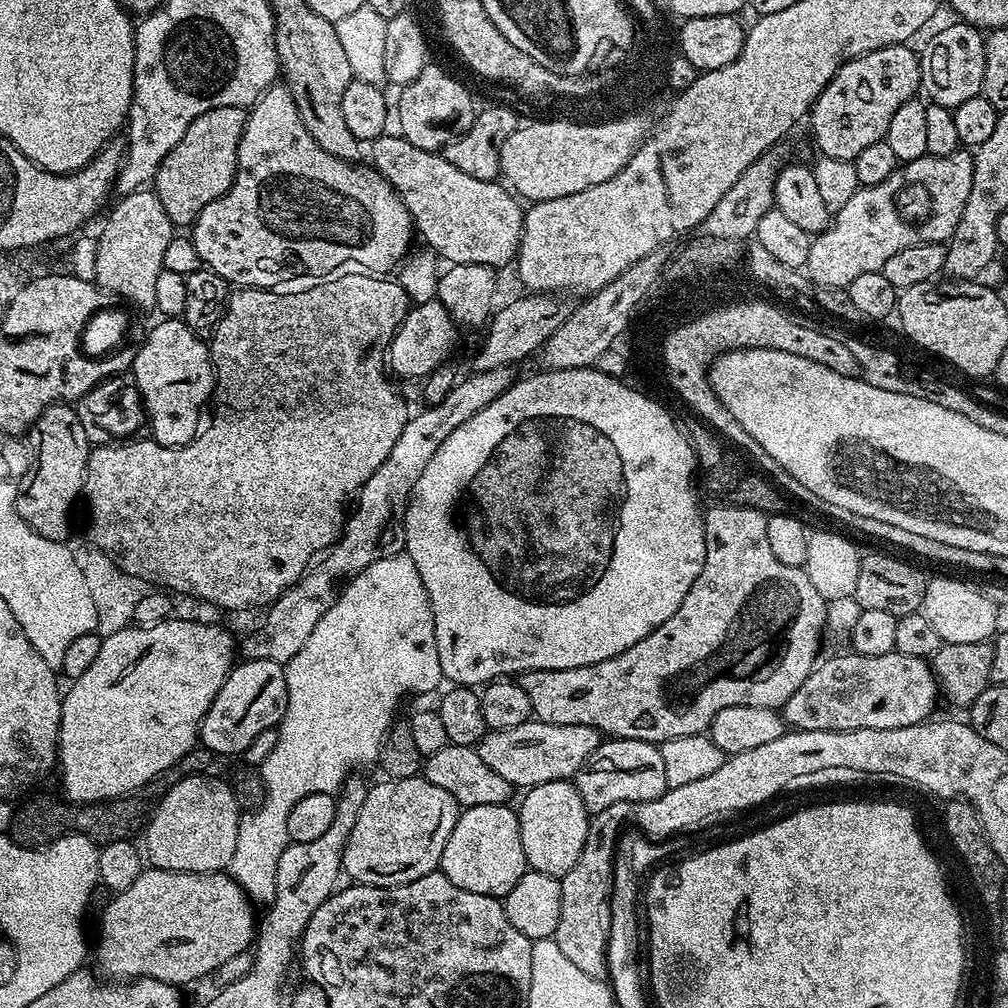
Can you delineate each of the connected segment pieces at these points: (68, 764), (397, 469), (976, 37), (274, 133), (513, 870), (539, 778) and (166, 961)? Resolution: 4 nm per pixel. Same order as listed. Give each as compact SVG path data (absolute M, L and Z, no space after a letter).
M169 618L158 622L158 626L150 626L149 628L129 626L103 637L98 650L98 658L94 658L94 666L89 666L86 674L82 674L82 678L71 681L67 685L69 688L66 688L60 702L58 773L60 772L60 780L64 783L65 794L63 793L63 795L71 803L99 804L102 800L114 800L129 794L139 793L150 781L156 779L157 776L164 775L167 768L173 768L174 765L178 764L191 748L197 747L202 718L206 714L206 710L210 710L210 702L214 702L218 690L222 690L224 677L234 667L232 636L226 629L219 628L216 624L199 624L196 620L176 619Z
M503 364L494 370L473 371L472 376L465 380L464 377L457 379L442 402L421 407L417 416L416 413L409 415L402 434L398 434L398 442L394 442L394 450L386 454L386 462L382 462L382 466L370 474L368 481L356 493L354 507L345 519L339 541L309 567L297 584L290 586L270 605L268 617L248 640L247 659L287 664L294 654L298 654L298 650L302 650L302 646L306 646L306 638L314 634L318 618L322 618L322 614L326 614L326 610L338 602L342 590L355 576L362 574L366 566L374 566L374 562L405 551L404 519L414 486L418 478L422 478L422 470L426 470L430 458L438 454L438 446L442 446L442 442L446 442L446 438L450 438L450 434L454 434L462 422L470 422L478 410L490 406L494 398L516 383L518 373L515 370L515 367Z
M955 22L936 32L928 40L920 57L920 86L931 103L943 108L957 108L970 98L981 95L986 74L985 33L973 24Z
M280 82L273 84L271 88L266 89L261 94L259 100L252 105L248 112L248 121L238 146L236 177L230 186L230 190L226 190L226 194L222 194L222 198L207 204L202 210L202 214L198 214L195 224L191 225L190 238L194 242L194 250L198 250L201 265L207 266L214 274L226 278L229 285L241 288L270 288L273 290L287 285L284 284L287 280L296 280L299 276L324 278L345 266L355 266L357 269L367 270L372 274L388 274L391 273L391 268L392 271L399 269L404 257L409 255L410 249L413 247L413 245L411 246L412 236L414 240L412 215L406 210L402 198L392 188L392 183L375 168L371 166L363 168L362 165L363 163L360 162L339 160L334 158L334 154L326 154L326 150L322 150L322 146L318 146L318 142L314 142L314 138L310 138L310 134L298 114L298 106L294 102L288 87Z
M508 804L498 806L474 806L461 811L456 820L454 830L450 830L450 838L446 838L446 850L442 850L439 871L443 872L454 886L462 890L470 890L470 894L486 894L503 898L522 878L522 874L529 871L528 859L522 850L522 834L520 833L520 817L515 807Z
M533 718L510 730L485 732L475 750L478 758L506 778L513 789L527 790L546 782L571 781L601 742L602 734L594 726L562 726Z
M148 866L132 885L115 893L111 899L104 908L104 925L100 928L100 944L104 948L98 949L96 956L104 967L103 975L116 982L145 976L177 986L192 984L218 971L247 948L249 951L258 931L257 917L252 917L253 901L227 871L175 872Z

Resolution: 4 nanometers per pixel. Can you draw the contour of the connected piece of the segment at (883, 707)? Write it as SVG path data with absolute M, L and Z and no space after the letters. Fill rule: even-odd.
M849 651L847 655L821 659L806 682L790 694L782 709L782 719L789 729L898 730L925 723L935 713L932 711L936 699L939 701L942 693L928 660L910 658L896 651L881 656L860 656Z

